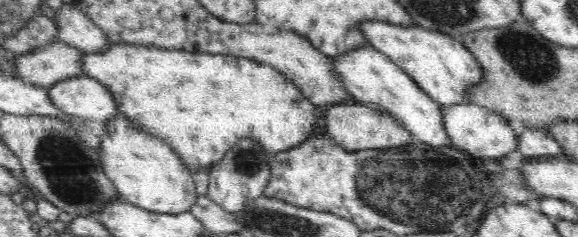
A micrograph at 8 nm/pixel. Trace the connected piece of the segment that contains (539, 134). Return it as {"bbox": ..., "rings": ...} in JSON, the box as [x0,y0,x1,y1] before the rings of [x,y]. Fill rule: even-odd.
{"bbox":[518,129,562,159],"rings":[[[524,129],[518,135],[518,150],[529,159],[562,156],[562,148],[546,129]]]}

